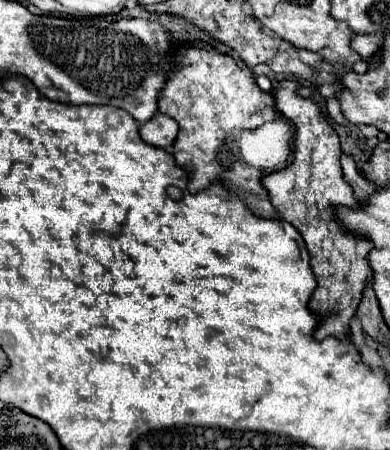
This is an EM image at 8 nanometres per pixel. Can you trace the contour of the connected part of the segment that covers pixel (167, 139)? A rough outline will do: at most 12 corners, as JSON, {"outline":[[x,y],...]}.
{"outline":[[155,114],[141,128],[141,138],[171,150],[179,126],[165,114]]}

